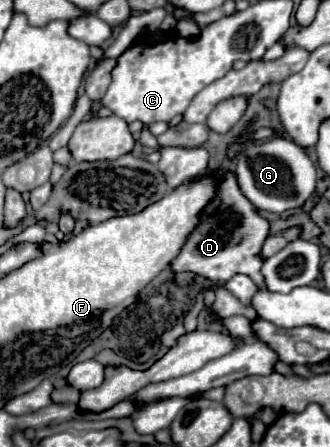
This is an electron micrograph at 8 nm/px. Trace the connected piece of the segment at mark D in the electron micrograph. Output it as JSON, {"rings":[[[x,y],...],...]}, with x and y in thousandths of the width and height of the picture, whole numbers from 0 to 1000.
{"rings":[[[655,374],[624,378],[618,391],[667,396],[655,414],[655,436],[606,477],[594,512],[582,517],[582,526],[570,526],[558,553],[545,557],[545,570],[515,588],[515,606],[521,611],[582,606],[642,633],[685,633],[691,624],[709,620],[709,611],[733,611],[752,615],[782,638],[782,647],[806,647],[800,620],[788,615],[788,597],[800,588],[788,562],[806,530],[818,526],[818,499],[800,485],[788,485],[776,463],[764,463],[764,454],[733,436],[703,383]]]}

